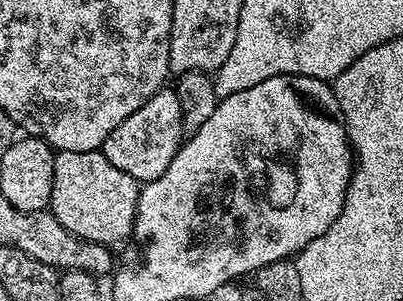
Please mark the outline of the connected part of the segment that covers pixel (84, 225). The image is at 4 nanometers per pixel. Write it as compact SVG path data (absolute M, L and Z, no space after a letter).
M100 150L54 154L55 177L49 198L48 210L75 237L106 245L121 243L135 231L139 184L123 169L115 169Z

